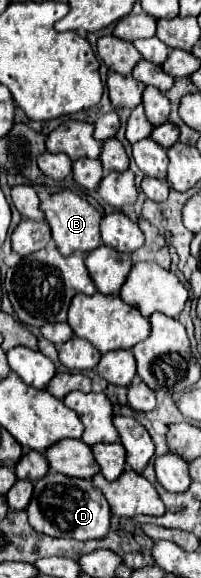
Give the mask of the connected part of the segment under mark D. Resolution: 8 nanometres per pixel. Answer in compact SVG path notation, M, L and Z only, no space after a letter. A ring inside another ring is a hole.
M46 474L34 484L34 496L26 508L28 522L36 532L76 540L100 540L110 530L110 506L92 480L68 478L64 474Z

